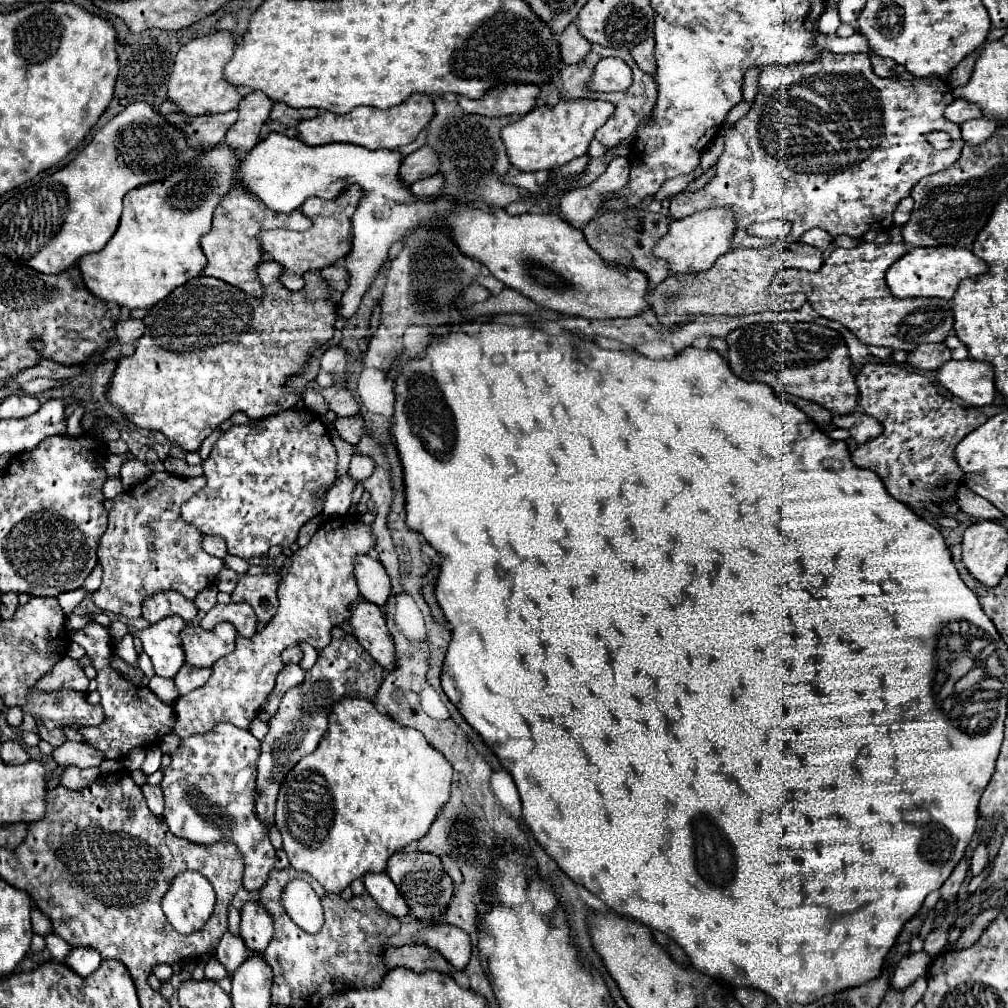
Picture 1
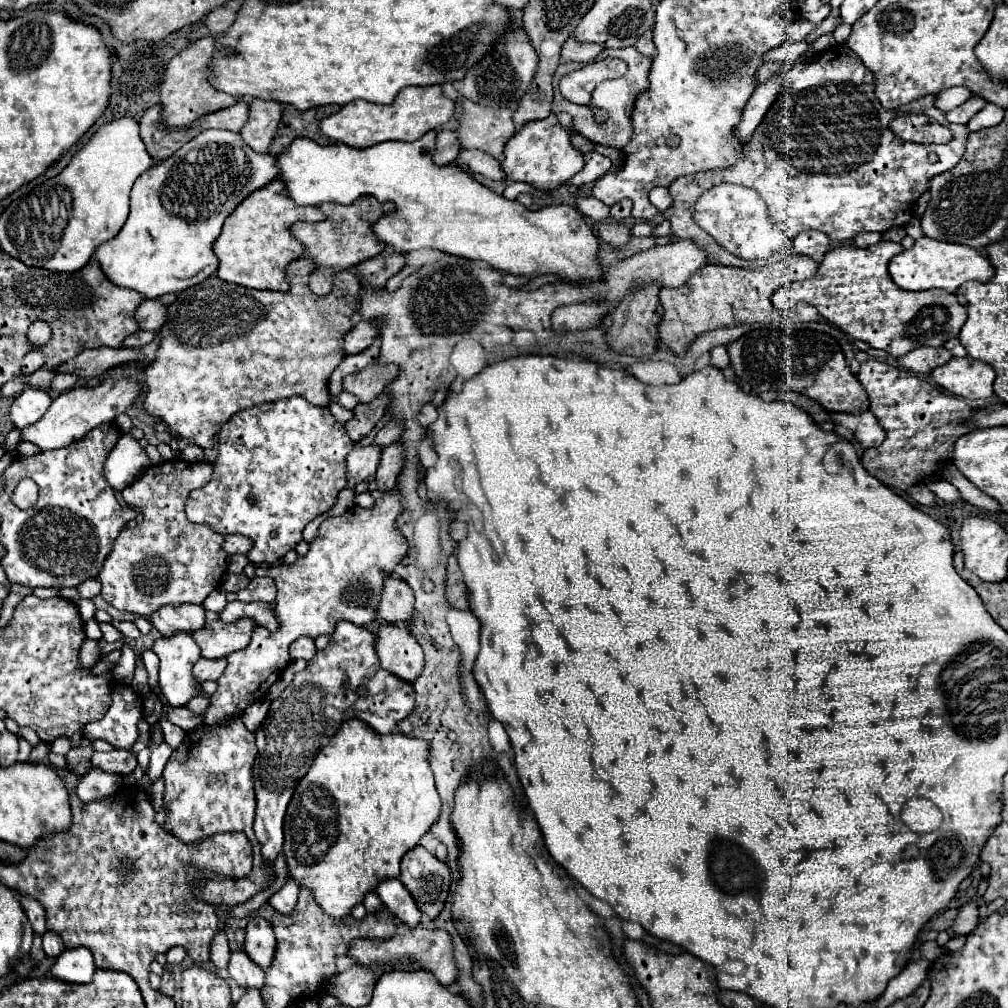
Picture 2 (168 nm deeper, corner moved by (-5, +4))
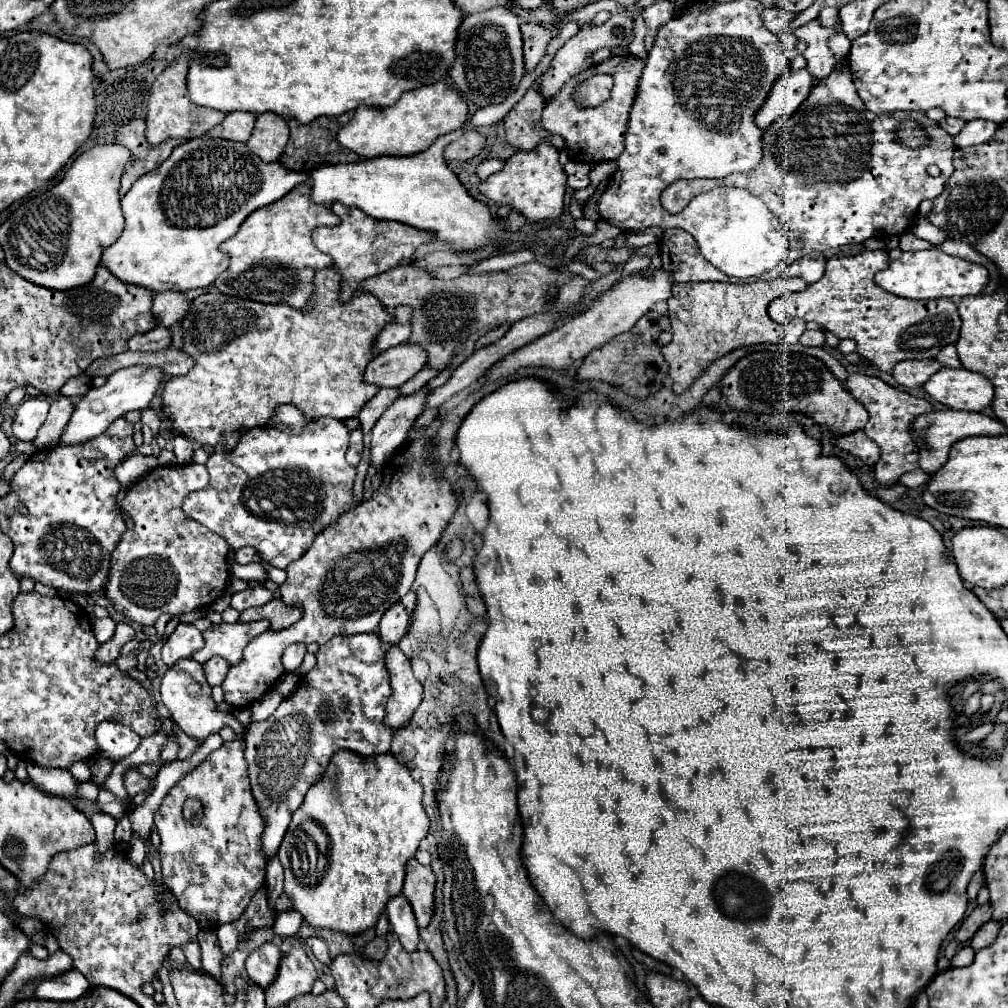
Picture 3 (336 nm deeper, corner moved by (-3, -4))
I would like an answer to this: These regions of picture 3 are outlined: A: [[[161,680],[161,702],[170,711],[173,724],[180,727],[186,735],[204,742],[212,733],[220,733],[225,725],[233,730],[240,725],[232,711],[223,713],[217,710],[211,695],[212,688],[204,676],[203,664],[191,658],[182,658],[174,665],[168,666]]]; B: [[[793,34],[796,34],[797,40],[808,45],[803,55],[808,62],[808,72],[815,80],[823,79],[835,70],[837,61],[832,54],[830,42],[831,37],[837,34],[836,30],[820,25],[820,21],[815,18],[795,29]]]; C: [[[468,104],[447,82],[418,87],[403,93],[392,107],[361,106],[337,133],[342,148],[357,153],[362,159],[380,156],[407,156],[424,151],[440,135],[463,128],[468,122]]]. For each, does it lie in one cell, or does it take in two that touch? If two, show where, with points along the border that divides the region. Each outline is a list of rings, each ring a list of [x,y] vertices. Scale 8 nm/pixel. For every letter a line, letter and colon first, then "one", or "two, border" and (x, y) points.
A: one
B: one
C: one

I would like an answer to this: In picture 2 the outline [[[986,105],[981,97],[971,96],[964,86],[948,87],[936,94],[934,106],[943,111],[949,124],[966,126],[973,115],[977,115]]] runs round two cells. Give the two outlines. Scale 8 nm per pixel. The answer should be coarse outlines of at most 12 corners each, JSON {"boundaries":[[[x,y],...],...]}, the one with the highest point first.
{"boundaries":[[[948,87],[934,106],[945,114],[970,99],[967,87]],[[971,96],[962,105],[945,113],[949,124],[966,126],[986,105]]]}

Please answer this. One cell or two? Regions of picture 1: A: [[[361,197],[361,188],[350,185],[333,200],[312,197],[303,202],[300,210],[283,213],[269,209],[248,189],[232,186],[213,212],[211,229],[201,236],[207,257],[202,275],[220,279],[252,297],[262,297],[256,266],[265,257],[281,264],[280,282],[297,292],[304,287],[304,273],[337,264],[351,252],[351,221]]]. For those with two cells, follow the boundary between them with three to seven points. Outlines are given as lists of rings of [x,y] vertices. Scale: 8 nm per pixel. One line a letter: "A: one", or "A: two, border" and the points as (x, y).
A: two, border (300, 209), (311, 222), (308, 228), (278, 227), (259, 232), (258, 241), (264, 256)

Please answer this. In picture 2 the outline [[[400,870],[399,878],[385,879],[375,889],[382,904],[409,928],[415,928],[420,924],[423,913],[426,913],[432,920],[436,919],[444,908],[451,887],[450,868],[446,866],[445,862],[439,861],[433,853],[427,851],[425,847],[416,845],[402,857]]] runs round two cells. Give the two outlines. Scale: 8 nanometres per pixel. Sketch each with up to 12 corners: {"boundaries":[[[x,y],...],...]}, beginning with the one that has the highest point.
{"boundaries":[[[422,845],[401,859],[399,880],[434,920],[451,871]],[[399,878],[385,879],[375,893],[405,926],[423,913]]]}

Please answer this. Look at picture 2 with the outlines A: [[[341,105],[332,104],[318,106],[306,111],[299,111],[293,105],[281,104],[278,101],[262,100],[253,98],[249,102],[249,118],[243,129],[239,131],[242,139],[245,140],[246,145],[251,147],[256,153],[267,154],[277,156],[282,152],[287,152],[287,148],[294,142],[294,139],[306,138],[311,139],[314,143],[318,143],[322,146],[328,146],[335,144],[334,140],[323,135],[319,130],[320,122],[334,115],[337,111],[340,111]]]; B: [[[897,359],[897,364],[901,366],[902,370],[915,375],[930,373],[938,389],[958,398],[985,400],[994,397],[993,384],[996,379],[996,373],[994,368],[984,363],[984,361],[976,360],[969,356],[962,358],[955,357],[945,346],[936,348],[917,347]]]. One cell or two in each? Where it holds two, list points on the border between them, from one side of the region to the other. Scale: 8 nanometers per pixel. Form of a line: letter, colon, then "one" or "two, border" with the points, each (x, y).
A: two, border (284, 105), (275, 137), (269, 145), (268, 152)
B: two, border (952, 355), (941, 364), (931, 374)

